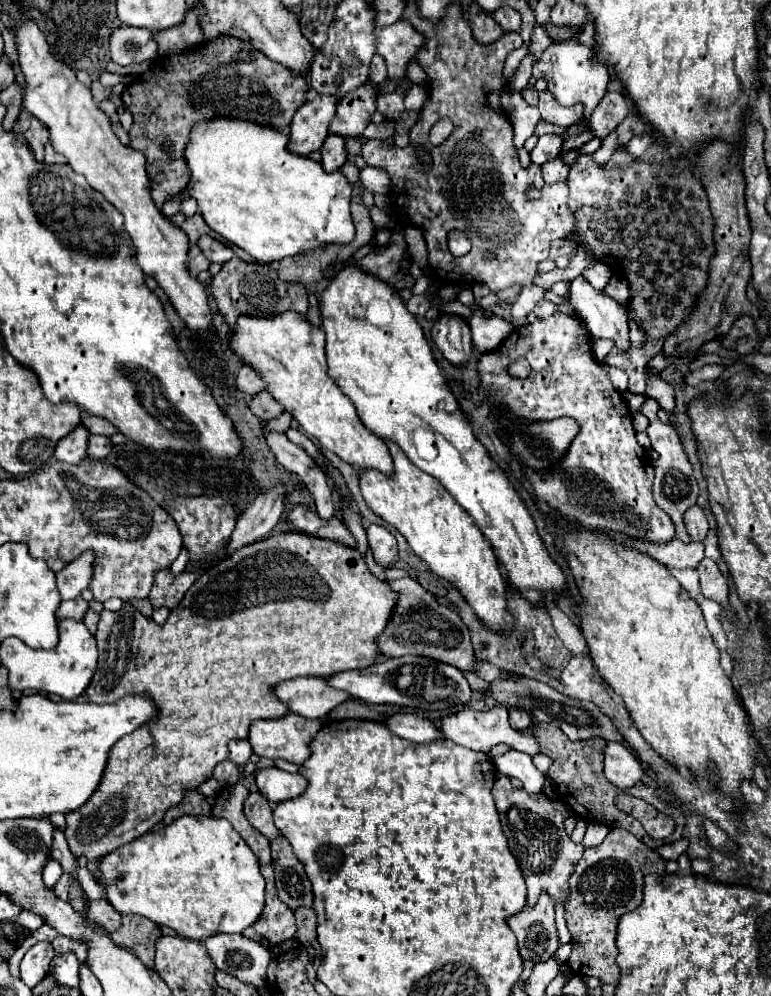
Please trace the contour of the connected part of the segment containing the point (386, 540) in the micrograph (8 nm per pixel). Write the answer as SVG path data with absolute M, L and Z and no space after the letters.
M370 524L366 528L368 534L368 544L374 552L374 558L378 564L390 564L398 558L398 550L396 550L396 538L378 524Z

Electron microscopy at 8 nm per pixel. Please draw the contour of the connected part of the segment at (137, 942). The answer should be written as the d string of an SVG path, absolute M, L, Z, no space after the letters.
M124 914L122 926L112 934L112 940L118 946L132 948L148 968L154 968L154 942L158 936L162 936L162 932L152 920L136 914Z

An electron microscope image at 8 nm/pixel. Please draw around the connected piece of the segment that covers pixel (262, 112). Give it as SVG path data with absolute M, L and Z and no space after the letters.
M232 36L204 42L196 50L166 56L150 64L144 74L124 88L122 102L134 116L128 132L130 146L146 156L150 196L156 208L162 212L164 202L180 194L188 184L184 146L192 122L224 114L240 116L288 134L294 112L306 102L306 92L308 82L304 76L290 72L286 66L266 58L252 44Z

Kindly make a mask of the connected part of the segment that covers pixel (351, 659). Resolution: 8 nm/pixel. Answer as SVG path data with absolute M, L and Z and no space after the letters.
M300 532L270 536L270 538L258 540L254 544L248 544L248 546L236 550L234 554L224 558L220 564L206 570L202 574L202 578L198 578L194 582L194 586L182 598L180 606L176 606L176 610L170 612L170 618L164 626L158 626L154 620L144 618L134 606L126 606L120 612L110 612L110 610L100 612L100 622L98 622L98 632L96 632L100 658L98 658L96 674L94 674L94 678L92 678L88 690L86 690L88 700L100 704L100 702L116 702L116 700L120 700L128 694L148 694L148 696L152 696L152 700L158 706L158 718L152 720L150 724L140 726L132 734L124 736L124 740L118 740L112 746L108 766L106 766L106 772L104 772L104 778L102 778L98 790L92 794L92 798L80 810L66 814L66 842L70 846L70 852L78 858L80 856L86 856L90 860L100 858L100 854L110 854L116 848L132 842L134 838L150 832L156 824L162 822L166 810L176 806L184 798L186 790L196 790L202 782L212 778L214 766L218 762L226 760L226 756L228 756L228 742L234 740L234 738L248 738L248 728L250 728L252 720L286 716L288 706L284 706L282 700L274 694L276 684L290 680L290 678L298 678L298 676L330 676L330 674L338 674L338 672L344 672L344 670L360 670L360 668L376 664L376 660L380 658L376 638L380 636L380 632L384 632L386 624L390 622L396 600L398 600L398 594L392 592L390 584L386 580L376 578L368 570L364 556L358 550L348 548L348 546L340 546L338 542L328 542L328 540L314 538L314 536L304 536Z

